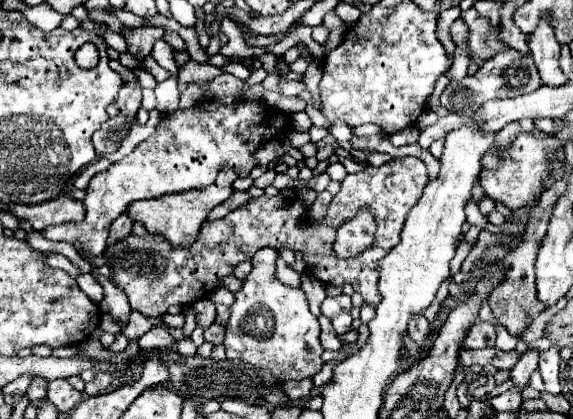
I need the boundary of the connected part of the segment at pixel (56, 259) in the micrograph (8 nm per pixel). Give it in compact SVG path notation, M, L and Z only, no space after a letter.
M48 253L48 257L46 257L46 265L48 267L58 267L58 269L64 269L68 275L72 275L72 277L78 277L80 275L80 271L64 257L64 255L60 255L60 253Z

